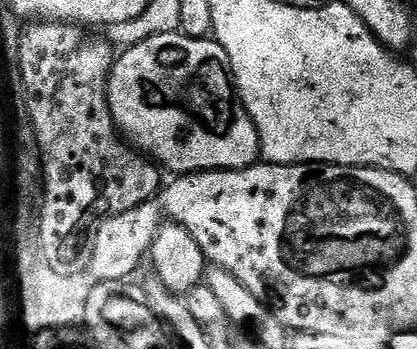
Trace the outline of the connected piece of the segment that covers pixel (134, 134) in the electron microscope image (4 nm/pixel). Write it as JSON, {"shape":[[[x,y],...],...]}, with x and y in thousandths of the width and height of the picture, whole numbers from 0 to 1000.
{"shape":[[[429,86],[360,103],[331,126],[321,126],[319,135],[285,149],[283,166],[271,178],[269,201],[254,229],[254,258],[259,264],[259,298],[269,315],[271,352],[295,378],[305,407],[319,424],[333,427],[348,447],[362,450],[396,493],[400,493],[398,487],[412,490],[410,496],[568,490],[583,479],[604,476],[607,467],[626,453],[619,370],[609,358],[604,338],[590,324],[585,304],[576,298],[547,189],[547,155],[542,152],[542,140],[532,140],[532,129],[518,120],[516,109],[468,112],[434,95]]]}

